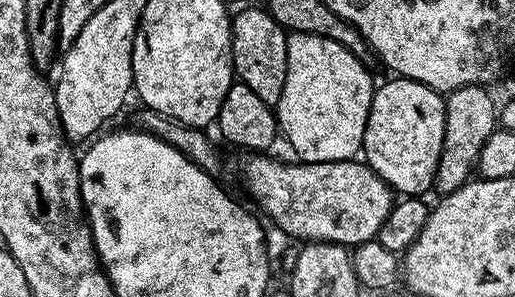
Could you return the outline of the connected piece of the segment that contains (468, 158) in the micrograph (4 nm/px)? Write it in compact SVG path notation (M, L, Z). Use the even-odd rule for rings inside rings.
M461 86L448 92L445 99L443 149L434 179L434 190L444 195L461 188L474 174L479 153L491 133L496 130L499 113L497 103L484 86Z

